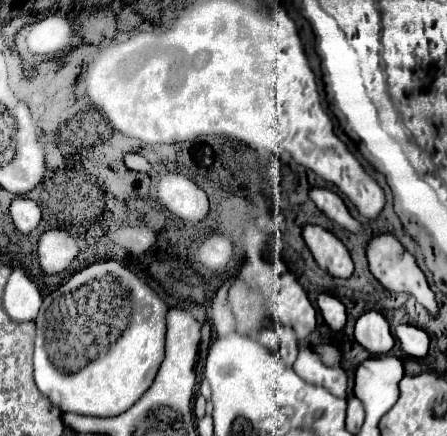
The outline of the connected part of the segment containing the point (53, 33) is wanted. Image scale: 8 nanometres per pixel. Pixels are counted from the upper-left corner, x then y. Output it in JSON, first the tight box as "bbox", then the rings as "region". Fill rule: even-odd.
{"bbox":[27,16,73,54],"region":[[[49,16],[31,26],[27,46],[31,54],[55,54],[69,48],[73,28],[63,16]]]}

